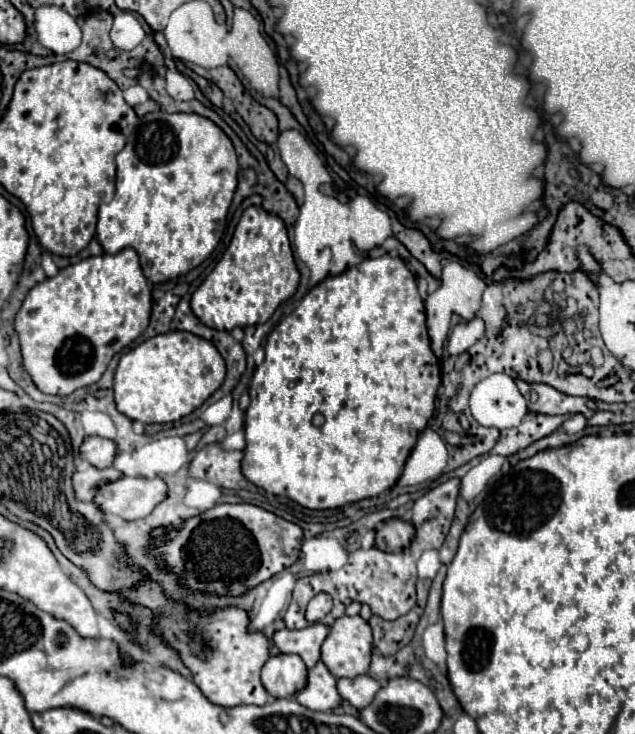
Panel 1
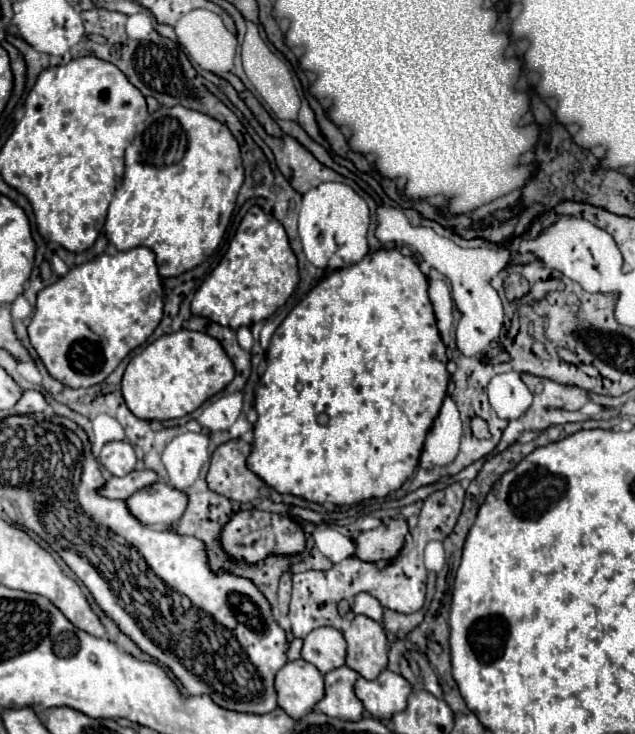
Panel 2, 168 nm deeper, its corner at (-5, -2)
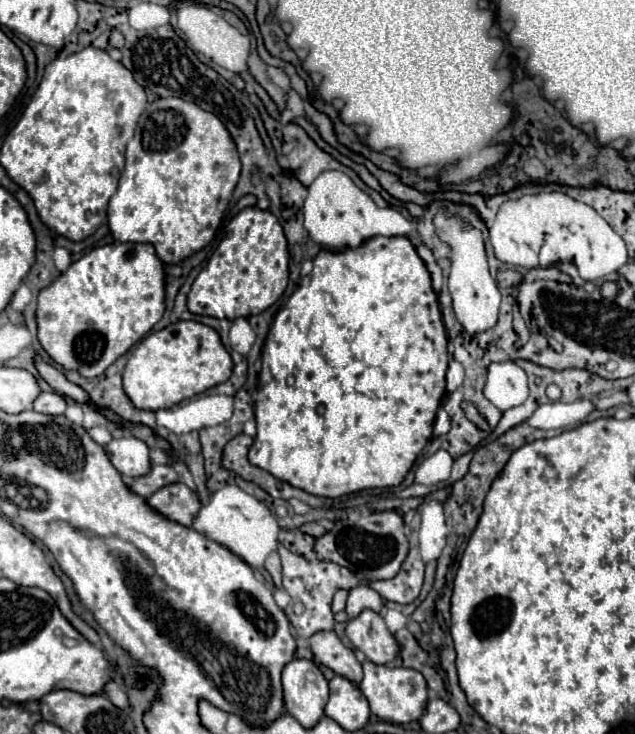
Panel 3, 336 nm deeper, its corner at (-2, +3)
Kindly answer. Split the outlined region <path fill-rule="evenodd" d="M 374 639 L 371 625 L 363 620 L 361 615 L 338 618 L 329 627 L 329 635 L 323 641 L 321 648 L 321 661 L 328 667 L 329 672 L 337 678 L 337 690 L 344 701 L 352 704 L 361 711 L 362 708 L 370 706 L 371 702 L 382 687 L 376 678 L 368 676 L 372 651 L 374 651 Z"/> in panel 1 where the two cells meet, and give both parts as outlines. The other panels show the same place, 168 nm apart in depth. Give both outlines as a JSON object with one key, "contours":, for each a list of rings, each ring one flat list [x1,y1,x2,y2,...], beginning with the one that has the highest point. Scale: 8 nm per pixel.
{"contours":[[[343,615,329,627,329,635,321,648,321,661,337,679,356,678,368,674,374,650,373,633,369,622,363,620,361,615]],[[368,674,337,680,337,690,341,698,351,703,359,711,366,706,370,706,382,685,376,678,372,678]]]}

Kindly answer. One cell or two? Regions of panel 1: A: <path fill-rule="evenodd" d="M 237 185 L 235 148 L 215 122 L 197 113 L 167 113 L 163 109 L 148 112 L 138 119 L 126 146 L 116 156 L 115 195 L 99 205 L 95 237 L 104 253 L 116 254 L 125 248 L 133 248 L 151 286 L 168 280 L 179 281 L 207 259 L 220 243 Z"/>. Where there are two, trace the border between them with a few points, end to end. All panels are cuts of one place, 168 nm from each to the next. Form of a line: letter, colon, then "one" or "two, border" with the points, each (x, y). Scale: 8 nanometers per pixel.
A: one

